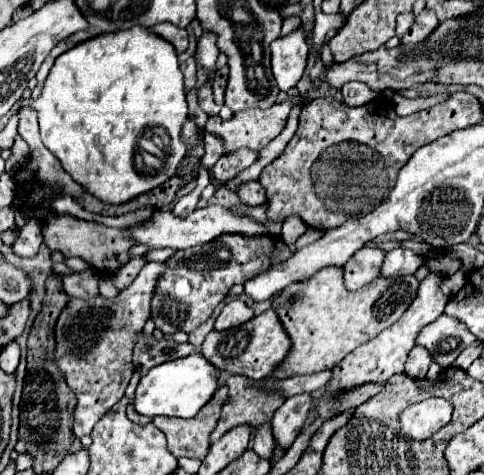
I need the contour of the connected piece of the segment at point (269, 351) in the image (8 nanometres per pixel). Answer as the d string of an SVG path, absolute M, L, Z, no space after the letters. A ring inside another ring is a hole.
M266 310L242 326L236 326L236 328L224 330L224 332L212 330L202 344L202 354L212 364L216 364L220 370L224 370L228 374L242 374L252 380L262 380L262 378L270 376L278 364L284 362L284 358L290 354L290 348L292 348L292 342L288 338L280 318L276 316L274 310Z

